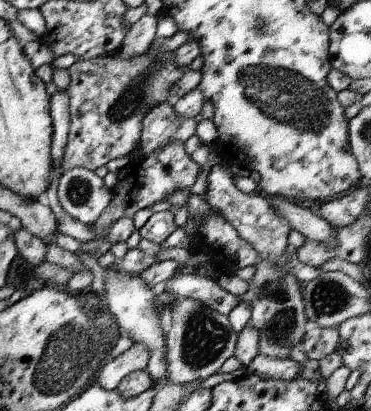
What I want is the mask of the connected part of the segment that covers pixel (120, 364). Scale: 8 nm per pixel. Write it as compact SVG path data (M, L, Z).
M133 342L132 346L125 352L116 356L112 362L108 362L100 376L98 384L108 390L116 390L126 376L134 371L146 370L148 366L150 352L146 350L144 344Z

